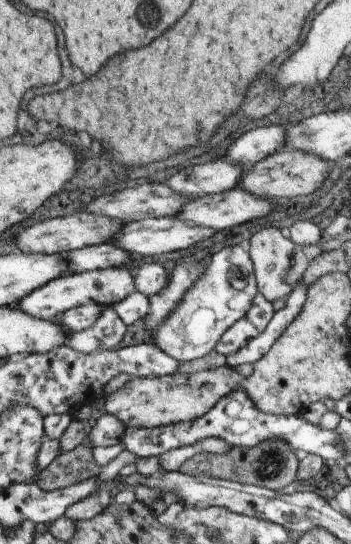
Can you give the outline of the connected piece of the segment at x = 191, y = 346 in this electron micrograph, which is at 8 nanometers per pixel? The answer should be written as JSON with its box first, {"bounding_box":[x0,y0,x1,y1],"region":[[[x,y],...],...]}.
{"bounding_box":[153,245,259,363],"region":[[[240,245],[227,246],[227,248],[219,250],[217,254],[204,259],[204,269],[200,277],[191,288],[183,293],[177,306],[175,306],[175,310],[169,313],[169,316],[164,318],[164,321],[153,332],[153,343],[165,354],[180,363],[191,362],[191,360],[204,357],[211,350],[214,350],[223,333],[247,314],[257,293],[259,293],[258,282],[250,254],[245,252]]]}

